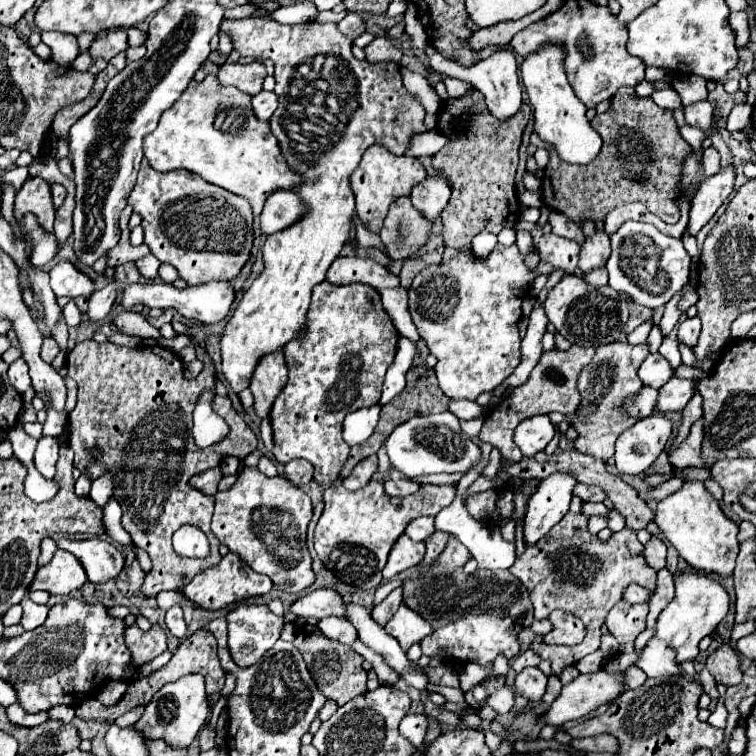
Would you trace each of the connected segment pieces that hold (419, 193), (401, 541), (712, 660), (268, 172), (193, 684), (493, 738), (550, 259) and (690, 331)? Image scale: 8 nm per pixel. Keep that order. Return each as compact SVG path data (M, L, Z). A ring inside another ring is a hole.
M428 177L428 181L422 181L412 189L410 199L412 199L412 205L428 221L434 221L436 217L440 217L442 209L448 205L450 185L444 177Z
M400 535L398 541L394 543L390 555L388 555L388 563L384 567L384 579L392 579L394 575L418 565L424 557L426 545L424 541L412 541L406 535Z
M728 643L720 645L706 661L706 669L714 675L716 683L722 685L738 685L742 681L740 671L740 657L736 649L732 649Z
M206 75L200 83L190 81L180 99L162 113L158 127L144 139L144 155L156 171L184 167L208 183L248 199L254 217L260 215L266 197L274 189L294 189L300 181L282 157L268 123L254 117L250 95L220 85L216 75Z
M192 673L180 677L178 681L166 683L162 689L158 689L158 693L154 693L152 701L146 705L146 711L140 717L136 729L142 729L148 739L164 739L174 747L188 747L208 721L208 715L210 703L204 677L200 673Z
M482 719L481 728L485 735L485 742L490 750L497 750L500 747L502 739L490 730L490 722Z
M548 233L540 239L538 253L540 253L542 261L550 263L554 269L560 269L568 275L578 269L580 245L572 239L564 239L564 237L558 237L554 233Z
M698 317L686 319L678 325L678 341L686 343L688 347L694 347L694 343L698 341L698 333L700 333L700 319Z

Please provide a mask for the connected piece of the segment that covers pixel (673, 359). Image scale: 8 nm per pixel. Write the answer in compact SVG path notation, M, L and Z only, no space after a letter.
M666 337L666 339L662 341L662 345L660 345L660 353L670 361L672 367L678 367L678 365L682 363L682 359L680 359L680 351L678 351L678 341L672 339L672 337Z

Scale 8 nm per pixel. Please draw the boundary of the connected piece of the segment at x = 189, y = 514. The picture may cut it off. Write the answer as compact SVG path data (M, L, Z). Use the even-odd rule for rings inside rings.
M88 339L88 341L76 343L76 347L68 353L66 363L68 363L68 375L78 383L78 403L76 403L74 411L70 413L70 447L74 449L74 465L80 471L88 471L92 475L92 479L96 479L106 469L112 471L114 497L120 501L120 505L124 509L122 525L130 533L134 545L142 547L152 559L152 569L146 573L144 583L140 587L142 595L156 597L160 591L174 591L174 589L180 589L182 585L188 585L196 573L202 573L202 571L218 565L222 559L222 555L218 551L220 541L210 531L210 521L212 521L212 513L214 513L214 497L208 497L198 489L192 489L188 485L188 479L194 473L200 473L200 471L206 471L206 469L218 465L226 455L246 457L248 453L252 453L258 445L254 431L234 411L228 397L226 399L216 397L214 411L220 417L224 417L224 421L230 427L230 433L220 443L200 449L194 443L194 437L190 433L192 409L198 399L198 393L208 387L206 383L214 383L214 375L210 369L204 369L196 379L186 379L182 375L182 359L174 351L164 349L160 345L128 349L128 347L108 343L108 341L98 343L94 339ZM92 451L100 451L100 457L94 457ZM186 523L198 525L210 539L212 555L206 557L204 561L178 557L172 549L172 533Z

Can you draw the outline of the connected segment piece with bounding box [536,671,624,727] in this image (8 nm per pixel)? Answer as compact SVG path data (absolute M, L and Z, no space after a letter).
M598 671L592 675L578 675L574 681L562 687L562 693L536 719L536 723L562 727L566 721L582 719L600 705L616 699L622 685L624 675L608 675L606 671Z

